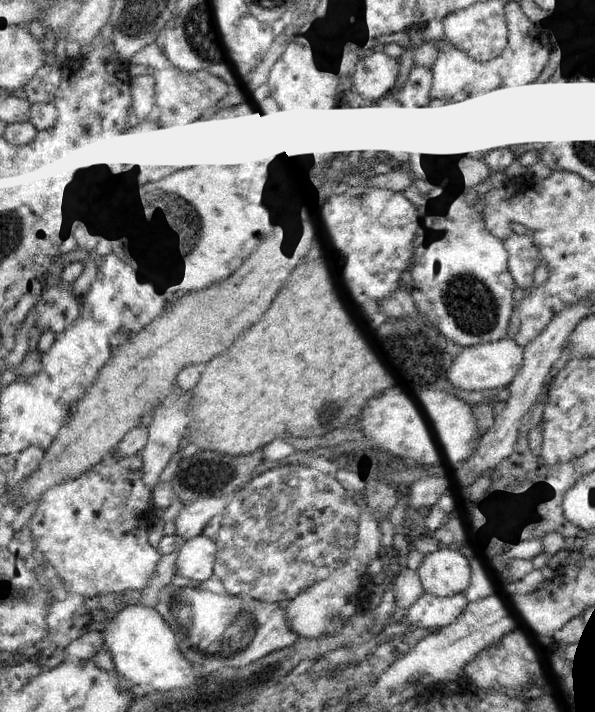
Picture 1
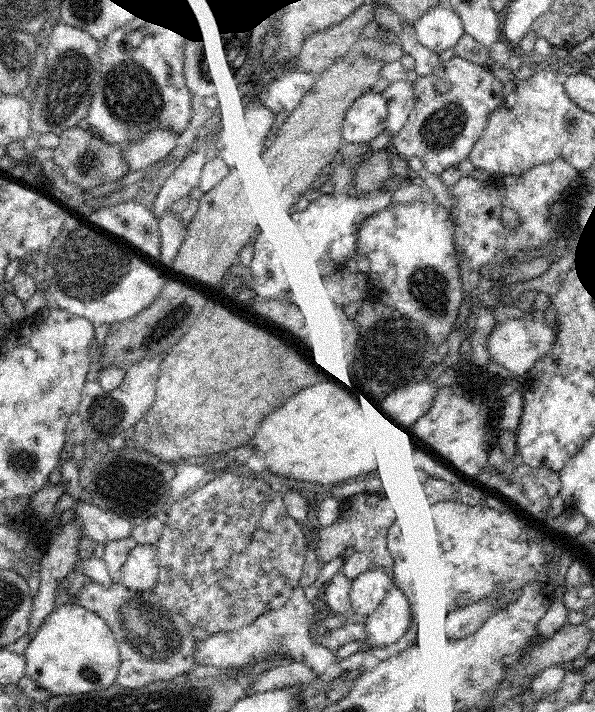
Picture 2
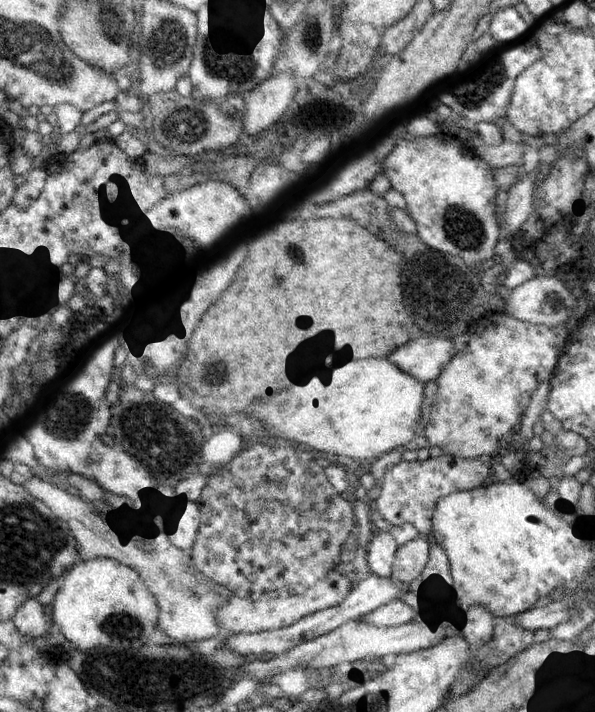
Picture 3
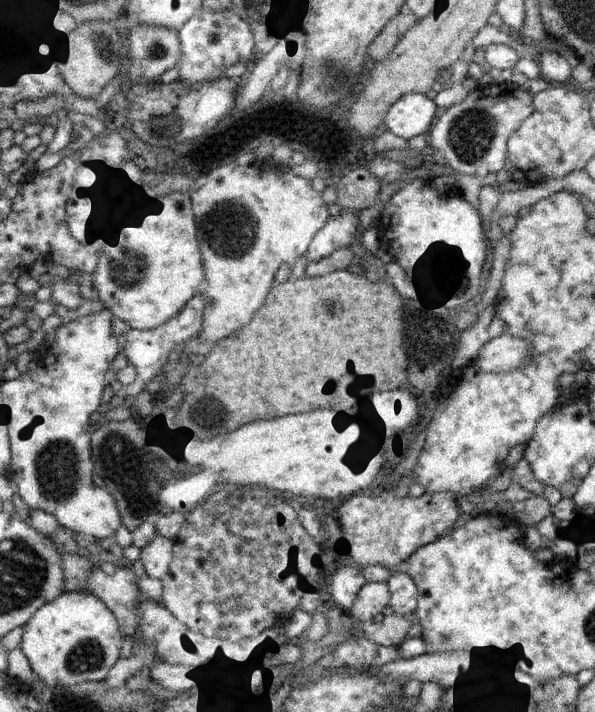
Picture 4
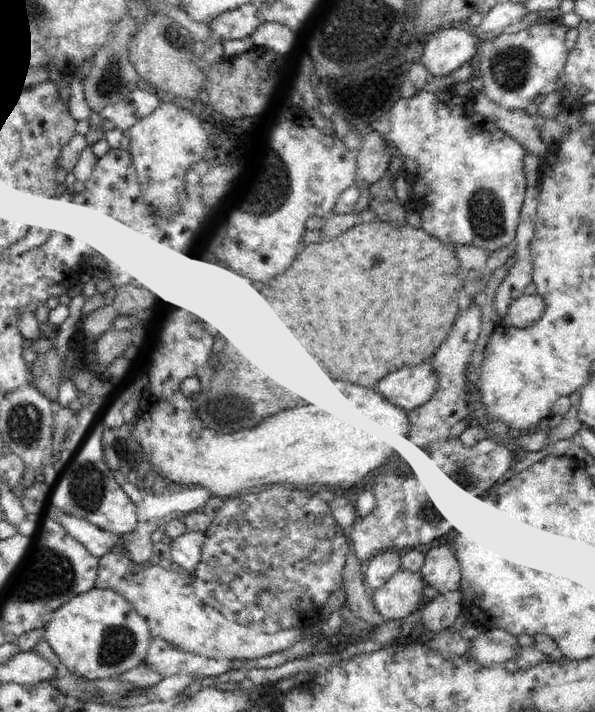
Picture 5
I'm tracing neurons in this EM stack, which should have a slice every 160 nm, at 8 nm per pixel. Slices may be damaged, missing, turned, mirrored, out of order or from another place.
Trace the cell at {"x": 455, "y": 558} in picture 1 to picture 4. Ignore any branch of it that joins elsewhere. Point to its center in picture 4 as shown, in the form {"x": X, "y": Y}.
{"x": 373, "y": 597}

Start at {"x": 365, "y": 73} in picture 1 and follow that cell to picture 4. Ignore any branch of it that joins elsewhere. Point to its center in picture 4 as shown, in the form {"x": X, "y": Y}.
{"x": 411, "y": 117}

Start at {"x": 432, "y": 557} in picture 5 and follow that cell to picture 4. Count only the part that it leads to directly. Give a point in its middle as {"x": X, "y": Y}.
{"x": 405, "y": 594}

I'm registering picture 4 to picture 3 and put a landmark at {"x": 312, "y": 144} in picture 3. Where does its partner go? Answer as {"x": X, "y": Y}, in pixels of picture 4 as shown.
{"x": 273, "y": 144}

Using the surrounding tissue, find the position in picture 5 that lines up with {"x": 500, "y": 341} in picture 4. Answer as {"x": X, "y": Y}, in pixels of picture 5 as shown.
{"x": 540, "y": 294}

